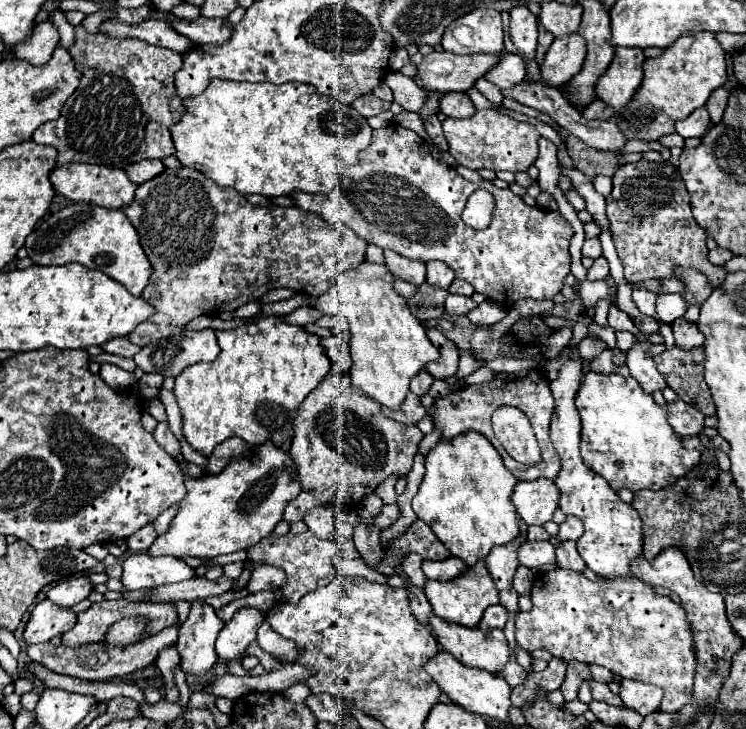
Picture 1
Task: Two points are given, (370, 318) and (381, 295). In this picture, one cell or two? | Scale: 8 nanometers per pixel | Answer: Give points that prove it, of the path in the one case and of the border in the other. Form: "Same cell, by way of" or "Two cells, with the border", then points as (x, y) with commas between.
Same cell, by way of (366, 306)

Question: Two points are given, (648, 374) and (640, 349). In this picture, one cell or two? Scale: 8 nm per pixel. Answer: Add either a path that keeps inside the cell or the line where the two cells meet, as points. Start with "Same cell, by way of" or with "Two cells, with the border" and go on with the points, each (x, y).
Same cell, by way of (641, 363)

